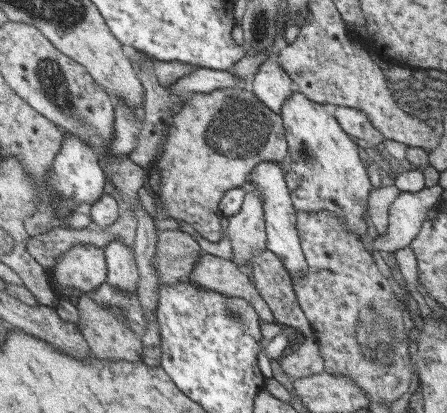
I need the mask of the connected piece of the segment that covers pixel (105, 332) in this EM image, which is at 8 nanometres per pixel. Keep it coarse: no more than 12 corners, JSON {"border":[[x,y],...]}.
{"border":[[90,297],[77,301],[76,323],[98,359],[136,361],[140,336]]}

